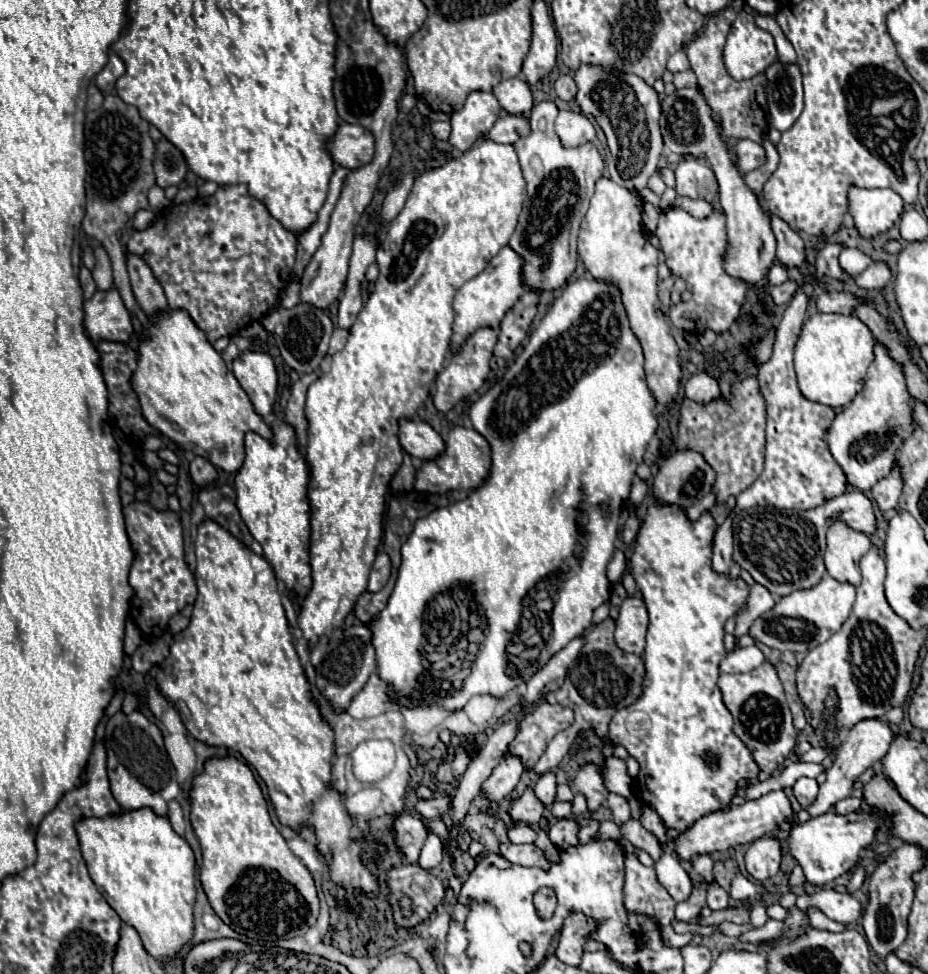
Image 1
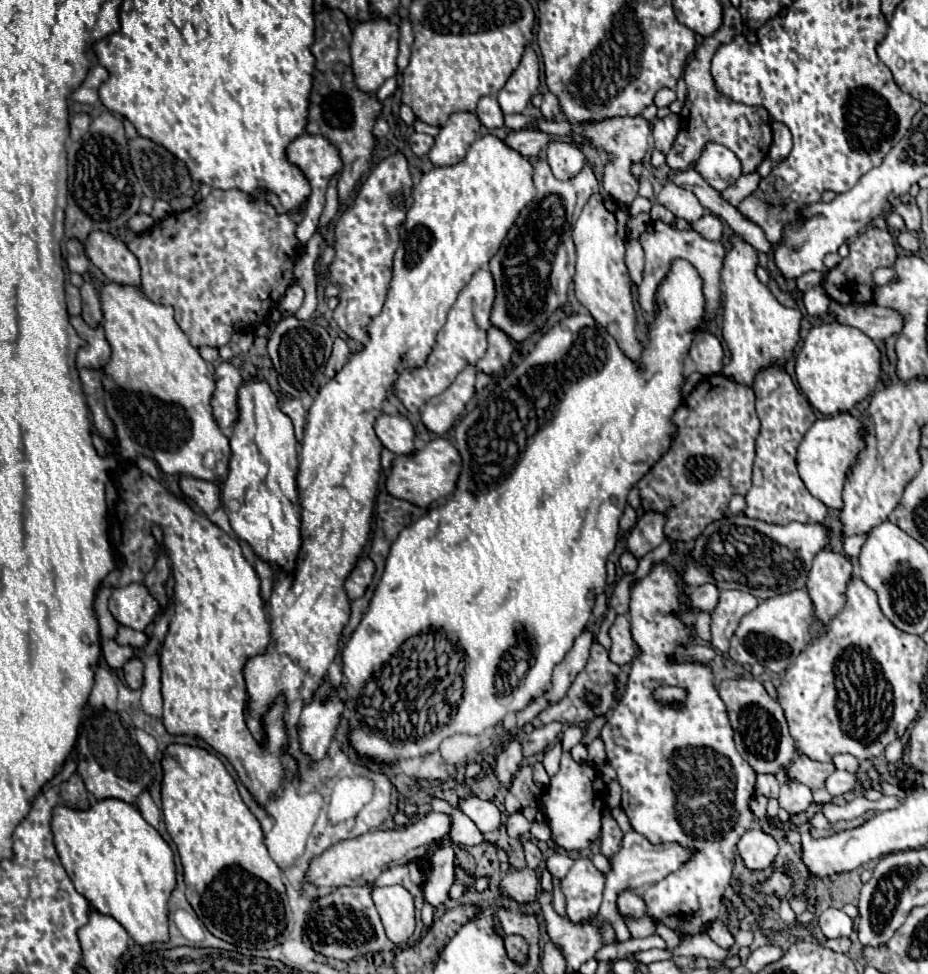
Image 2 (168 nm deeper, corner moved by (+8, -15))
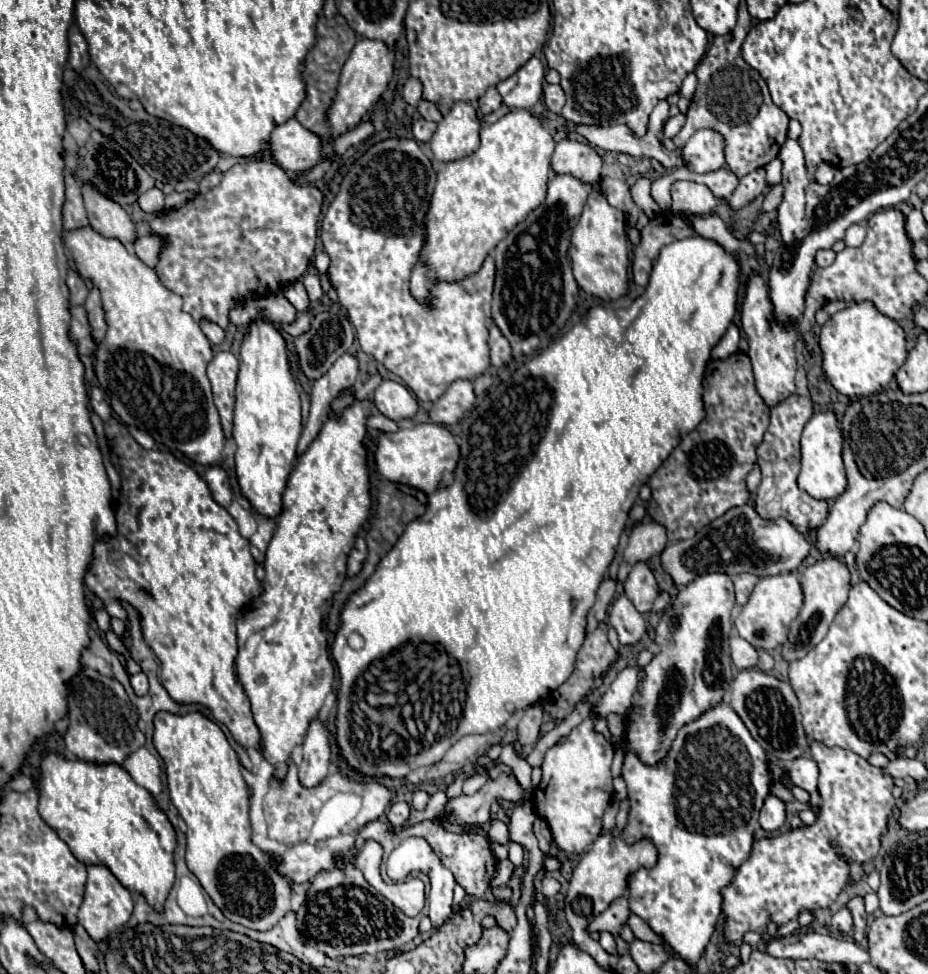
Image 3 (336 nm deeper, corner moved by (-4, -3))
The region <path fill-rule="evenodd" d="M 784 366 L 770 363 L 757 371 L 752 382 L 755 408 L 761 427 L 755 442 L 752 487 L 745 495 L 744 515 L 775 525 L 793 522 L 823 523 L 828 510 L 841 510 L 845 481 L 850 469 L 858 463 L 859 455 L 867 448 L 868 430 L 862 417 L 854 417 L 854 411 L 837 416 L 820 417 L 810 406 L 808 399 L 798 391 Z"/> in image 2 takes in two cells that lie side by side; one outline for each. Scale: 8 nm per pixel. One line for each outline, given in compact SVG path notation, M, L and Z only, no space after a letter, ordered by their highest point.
M770 363L757 371L751 385L761 427L755 442L752 487L745 495L746 508L743 513L750 519L775 525L823 523L829 515L828 506L808 491L799 475L798 446L819 415L794 384L784 366Z
M851 411L827 418L819 416L814 425L808 429L806 435L804 435L804 439L802 439L802 442L798 446L797 463L800 478L804 481L804 485L806 485L808 491L830 509L842 509L844 505L843 492L847 476L850 469L858 463L861 452L867 448L867 426L865 426L860 415L854 417L854 414L854 411Z

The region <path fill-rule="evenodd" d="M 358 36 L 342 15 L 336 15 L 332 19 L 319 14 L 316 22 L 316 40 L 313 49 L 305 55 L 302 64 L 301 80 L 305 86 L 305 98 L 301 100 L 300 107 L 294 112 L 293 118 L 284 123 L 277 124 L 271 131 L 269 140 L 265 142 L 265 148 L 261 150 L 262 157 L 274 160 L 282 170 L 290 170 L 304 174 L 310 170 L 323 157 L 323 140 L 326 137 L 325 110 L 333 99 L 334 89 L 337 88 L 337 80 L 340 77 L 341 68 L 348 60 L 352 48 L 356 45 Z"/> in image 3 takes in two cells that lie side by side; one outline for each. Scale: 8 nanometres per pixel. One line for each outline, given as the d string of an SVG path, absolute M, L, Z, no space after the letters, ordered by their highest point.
M319 14L316 22L316 40L313 49L305 55L302 64L301 80L305 86L305 98L301 100L300 107L294 112L293 118L300 123L300 126L318 135L321 140L326 137L325 110L333 99L334 89L337 88L337 80L340 77L341 68L348 60L352 48L356 45L358 36L342 15L336 15L332 19L325 18Z
M291 118L273 128L261 156L273 159L282 170L304 174L323 157L322 145L318 135Z

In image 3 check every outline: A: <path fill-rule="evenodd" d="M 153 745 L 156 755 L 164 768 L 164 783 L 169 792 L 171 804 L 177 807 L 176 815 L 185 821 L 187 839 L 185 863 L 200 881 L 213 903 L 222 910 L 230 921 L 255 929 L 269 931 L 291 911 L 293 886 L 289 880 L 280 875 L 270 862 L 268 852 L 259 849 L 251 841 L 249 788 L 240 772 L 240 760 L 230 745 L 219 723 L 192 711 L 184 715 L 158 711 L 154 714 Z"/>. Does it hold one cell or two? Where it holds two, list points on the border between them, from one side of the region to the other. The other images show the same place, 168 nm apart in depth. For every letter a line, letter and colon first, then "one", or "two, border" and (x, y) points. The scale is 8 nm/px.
A: one

